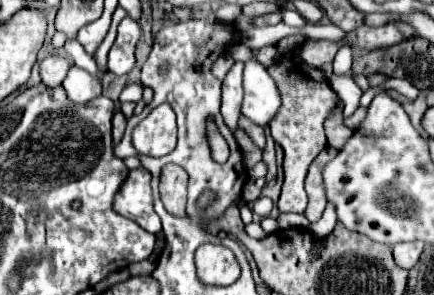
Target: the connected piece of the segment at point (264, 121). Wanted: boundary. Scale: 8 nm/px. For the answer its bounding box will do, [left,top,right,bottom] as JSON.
[242,61,282,129]

